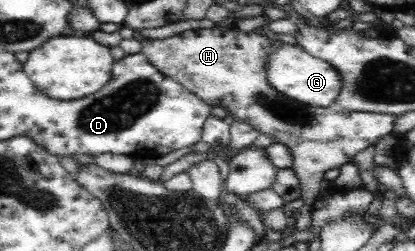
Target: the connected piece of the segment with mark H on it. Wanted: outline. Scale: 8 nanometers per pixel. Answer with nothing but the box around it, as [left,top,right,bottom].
[138,26,395,206]

